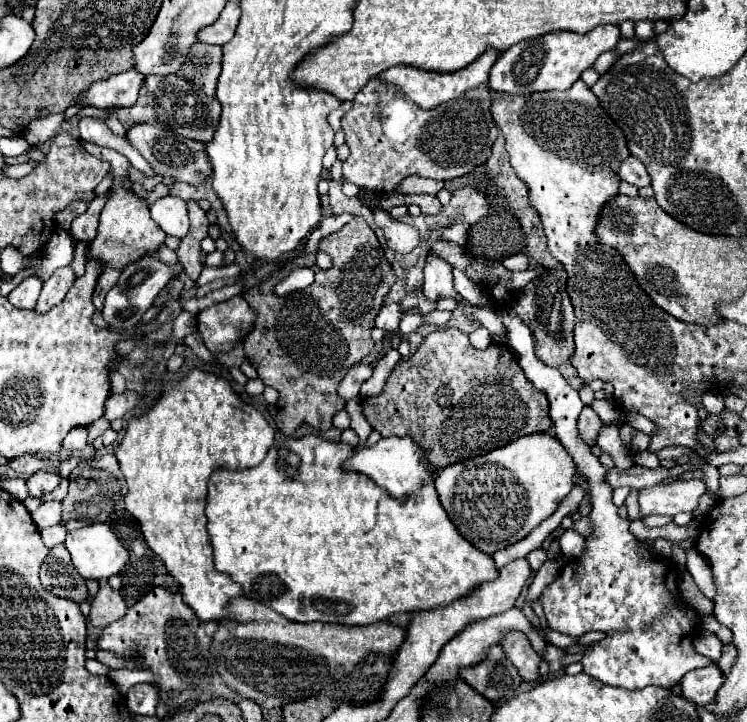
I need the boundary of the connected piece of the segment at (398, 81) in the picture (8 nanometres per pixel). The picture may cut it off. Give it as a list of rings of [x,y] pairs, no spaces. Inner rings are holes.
[[[486,50],[476,62],[472,62],[470,66],[466,66],[462,72],[452,72],[452,74],[438,74],[438,72],[428,72],[428,70],[418,70],[418,68],[410,68],[410,66],[394,66],[390,70],[384,70],[380,74],[380,82],[392,84],[394,88],[398,88],[402,94],[406,94],[412,102],[416,102],[422,110],[432,110],[456,96],[460,96],[462,92],[476,88],[484,82],[488,82],[488,72],[492,68],[492,64],[496,62],[498,54],[496,50]]]

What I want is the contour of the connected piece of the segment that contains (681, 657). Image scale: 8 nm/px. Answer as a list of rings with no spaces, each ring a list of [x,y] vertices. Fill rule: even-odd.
[[[506,308],[502,312],[502,322],[508,328],[508,344],[510,344],[512,352],[516,354],[516,360],[522,366],[526,378],[532,382],[532,386],[536,390],[546,394],[546,398],[550,402],[550,418],[552,418],[554,428],[556,428],[556,438],[572,454],[580,472],[586,474],[588,484],[590,484],[590,496],[592,496],[590,520],[594,522],[594,532],[590,538],[586,538],[586,554],[574,562],[566,564],[560,572],[560,576],[540,596],[540,602],[542,602],[542,608],[546,614],[546,622],[550,628],[554,628],[562,634],[570,634],[570,636],[574,636],[574,634],[580,636],[580,634],[584,634],[584,630],[598,630],[598,632],[606,634],[606,638],[592,644],[582,658],[584,672],[590,674],[592,678],[598,678],[604,684],[622,686],[628,690],[640,690],[640,688],[646,688],[652,684],[662,686],[662,688],[670,688],[672,684],[680,682],[680,678],[686,672],[710,664],[710,660],[706,656],[696,654],[692,648],[692,640],[696,634],[696,624],[692,622],[694,610],[682,606],[682,602],[680,602],[676,566],[666,558],[664,560],[654,558],[650,562],[640,558],[640,554],[636,552],[638,540],[628,530],[628,520],[622,520],[618,516],[616,506],[612,504],[612,488],[604,482],[608,468],[600,464],[600,460],[590,452],[588,446],[584,446],[584,442],[580,442],[580,436],[576,434],[576,420],[580,416],[580,410],[584,408],[578,392],[564,380],[564,376],[556,368],[550,368],[536,358],[532,332],[528,326],[524,326],[524,322],[520,322],[520,318],[516,318],[516,312],[512,308]]]

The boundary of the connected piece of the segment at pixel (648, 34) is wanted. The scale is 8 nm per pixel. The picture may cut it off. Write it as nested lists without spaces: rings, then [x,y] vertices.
[[[642,20],[642,22],[636,22],[634,24],[634,32],[636,32],[636,38],[638,40],[650,40],[652,38],[652,22],[648,20]]]

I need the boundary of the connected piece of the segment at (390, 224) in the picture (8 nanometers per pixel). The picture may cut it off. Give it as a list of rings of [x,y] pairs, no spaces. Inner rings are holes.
[[[374,210],[374,220],[384,230],[384,236],[388,240],[388,248],[392,248],[394,252],[408,254],[418,246],[418,242],[420,242],[418,230],[412,228],[410,224],[388,218],[388,212],[384,212],[384,210]]]

